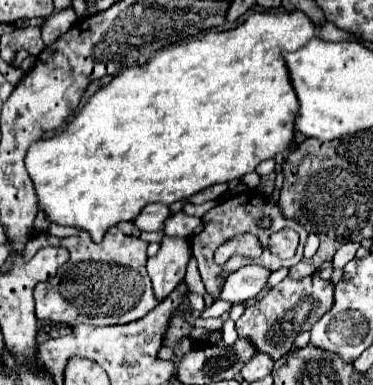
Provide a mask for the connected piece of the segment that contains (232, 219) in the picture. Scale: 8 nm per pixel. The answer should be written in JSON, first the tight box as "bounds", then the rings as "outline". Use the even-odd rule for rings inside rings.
{"bounds":[190,189,308,299],"outline":[[[246,189],[246,191],[238,193],[238,195],[234,195],[234,197],[226,199],[226,201],[222,201],[222,203],[213,207],[209,211],[220,211],[220,213],[216,213],[215,217],[215,214],[213,216],[211,213],[207,212],[204,217],[202,217],[202,225],[190,235],[190,245],[192,245],[192,253],[194,253],[196,261],[198,261],[198,271],[200,271],[202,283],[204,283],[204,287],[206,287],[206,293],[208,293],[212,299],[218,299],[218,297],[220,297],[220,291],[222,291],[224,279],[226,279],[230,273],[234,273],[236,269],[240,269],[240,267],[244,267],[244,265],[254,263],[252,259],[230,259],[230,261],[224,266],[218,266],[214,263],[214,253],[218,247],[223,242],[232,239],[232,237],[240,235],[240,233],[254,233],[254,235],[258,235],[262,247],[264,247],[266,253],[268,253],[268,251],[270,251],[270,249],[268,249],[268,239],[270,239],[270,235],[276,233],[276,231],[280,231],[280,229],[284,229],[284,227],[294,227],[294,229],[298,231],[298,235],[300,235],[300,247],[298,247],[298,253],[296,253],[292,259],[284,260],[280,259],[280,257],[276,257],[276,255],[272,255],[272,257],[266,255],[266,257],[258,257],[256,263],[258,263],[258,265],[268,265],[268,267],[272,267],[272,271],[276,271],[276,269],[280,269],[280,267],[292,267],[298,264],[298,261],[302,259],[304,243],[306,243],[306,237],[308,237],[306,229],[304,229],[302,225],[298,225],[294,219],[284,217],[282,211],[280,211],[280,207],[278,207],[278,201],[270,201],[270,199],[264,197],[260,191]],[[268,205],[272,205],[272,209],[270,209]],[[260,217],[270,217],[270,219],[272,219],[270,229],[260,229],[260,227],[256,225]]]}

